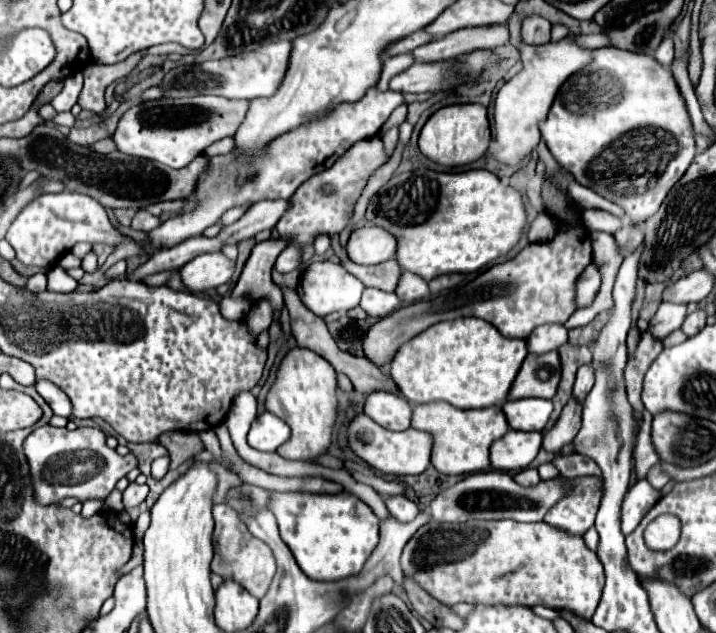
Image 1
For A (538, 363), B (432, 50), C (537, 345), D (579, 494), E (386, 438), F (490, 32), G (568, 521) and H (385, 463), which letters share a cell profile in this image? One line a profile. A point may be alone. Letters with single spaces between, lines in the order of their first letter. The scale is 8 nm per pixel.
A
B F
C
D G
E H

